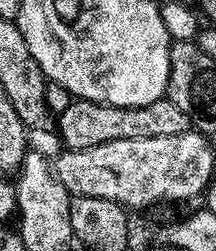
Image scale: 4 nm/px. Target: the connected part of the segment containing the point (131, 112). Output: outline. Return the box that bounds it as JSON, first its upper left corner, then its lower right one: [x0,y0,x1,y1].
[58,99,193,149]

